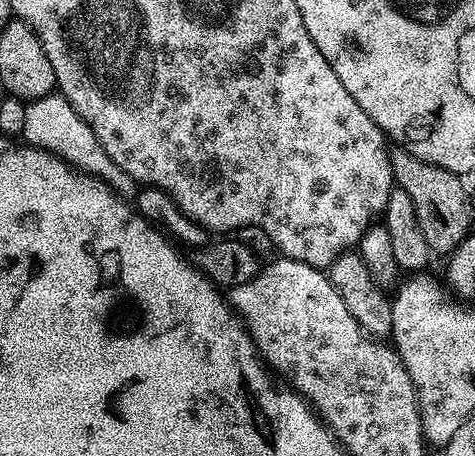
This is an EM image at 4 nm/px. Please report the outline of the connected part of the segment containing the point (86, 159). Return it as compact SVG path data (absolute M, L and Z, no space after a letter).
M50 94L39 98L38 100L28 101L25 105L27 115L23 121L23 130L20 139L30 148L42 148L44 152L55 154L59 158L66 160L70 167L78 168L81 172L88 173L89 176L97 176L111 185L127 202L133 202L137 199L139 185L137 181L127 174L103 150L99 138L95 138L95 130L75 114L75 106L67 102L67 98L60 94Z

